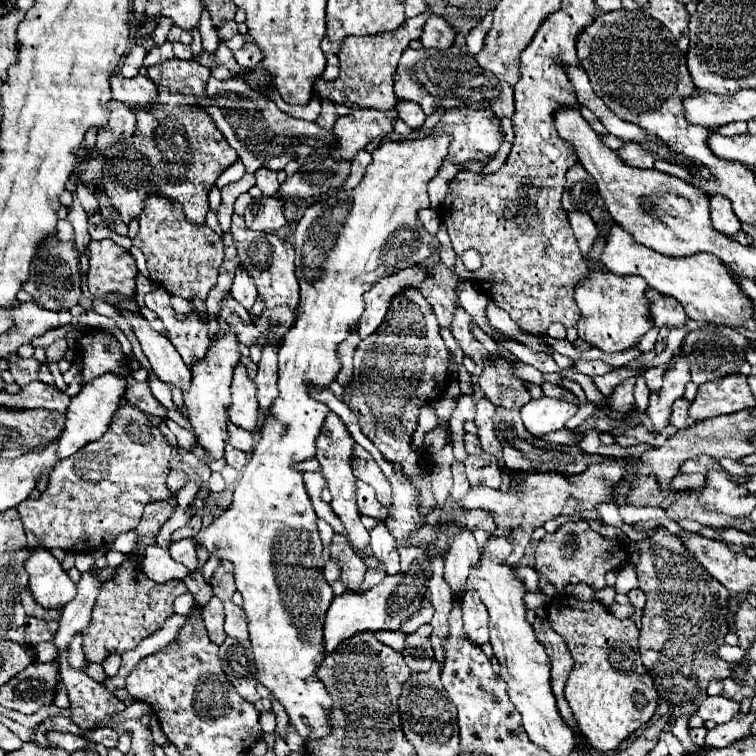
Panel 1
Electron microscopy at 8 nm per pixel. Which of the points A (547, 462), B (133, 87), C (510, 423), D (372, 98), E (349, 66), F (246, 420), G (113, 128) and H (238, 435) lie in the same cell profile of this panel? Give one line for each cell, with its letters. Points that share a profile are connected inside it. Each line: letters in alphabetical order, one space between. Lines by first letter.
A C
B
D E
F
G
H

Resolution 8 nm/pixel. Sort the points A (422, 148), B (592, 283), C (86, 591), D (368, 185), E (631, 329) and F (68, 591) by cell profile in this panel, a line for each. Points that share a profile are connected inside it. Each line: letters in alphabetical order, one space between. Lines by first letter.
A D
B E
C
F

